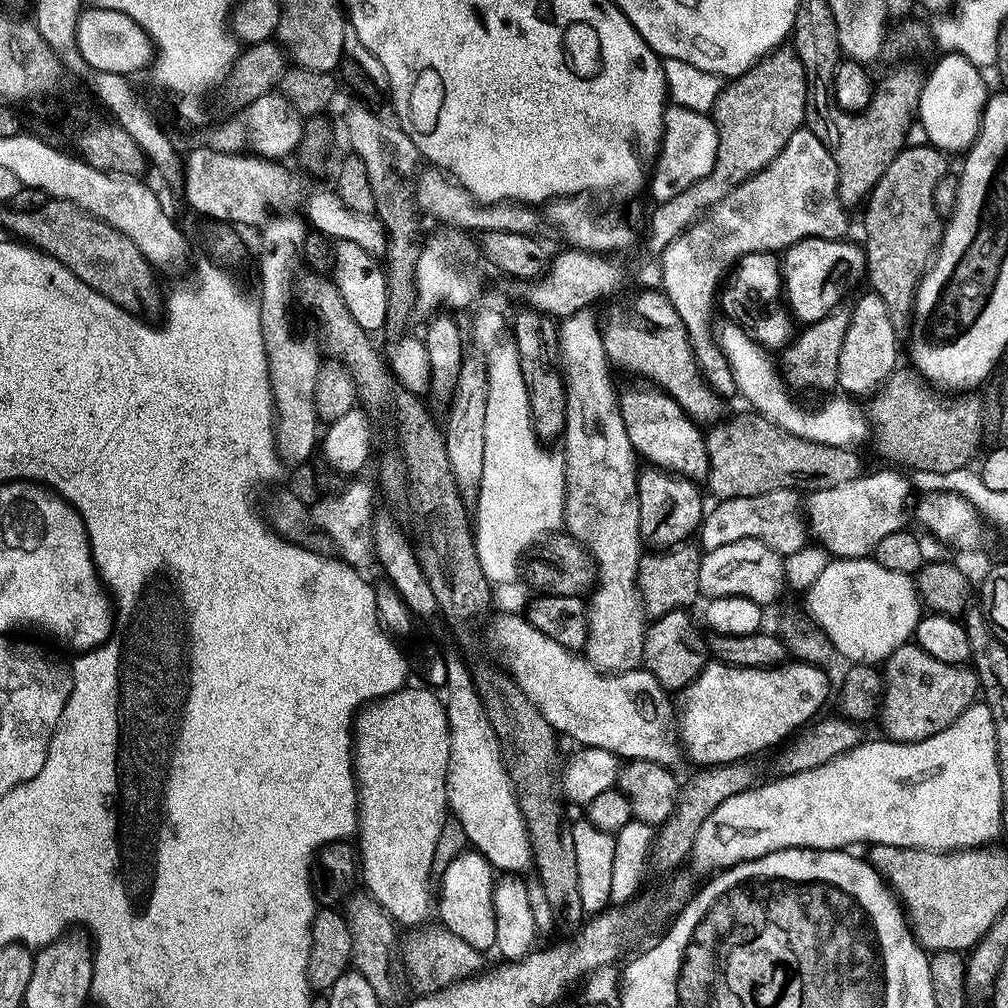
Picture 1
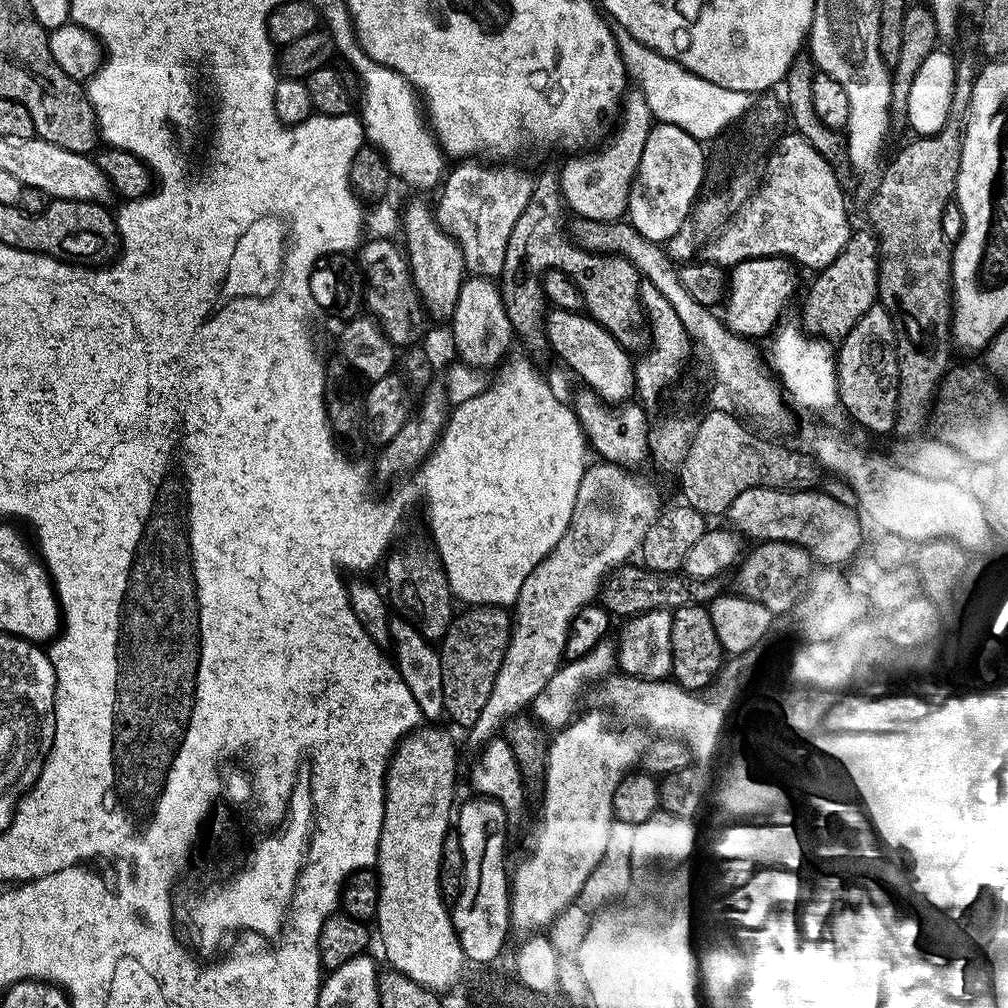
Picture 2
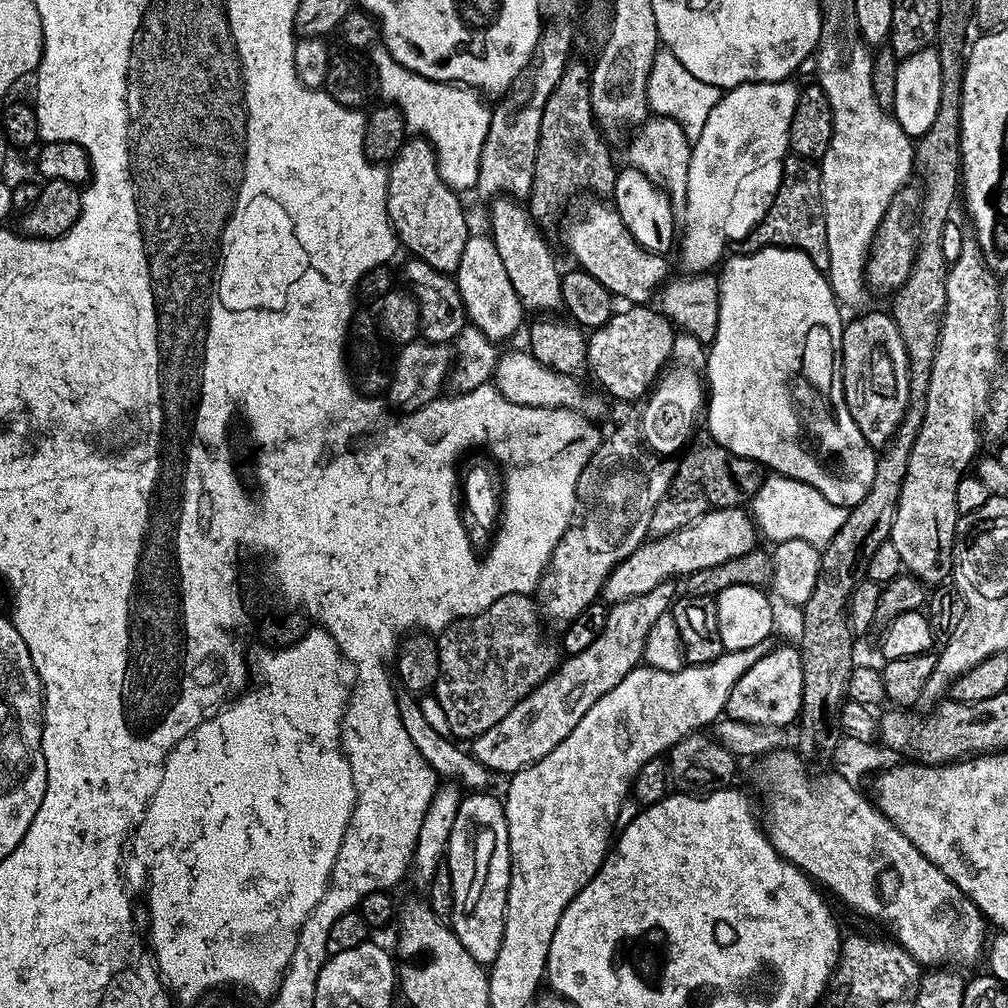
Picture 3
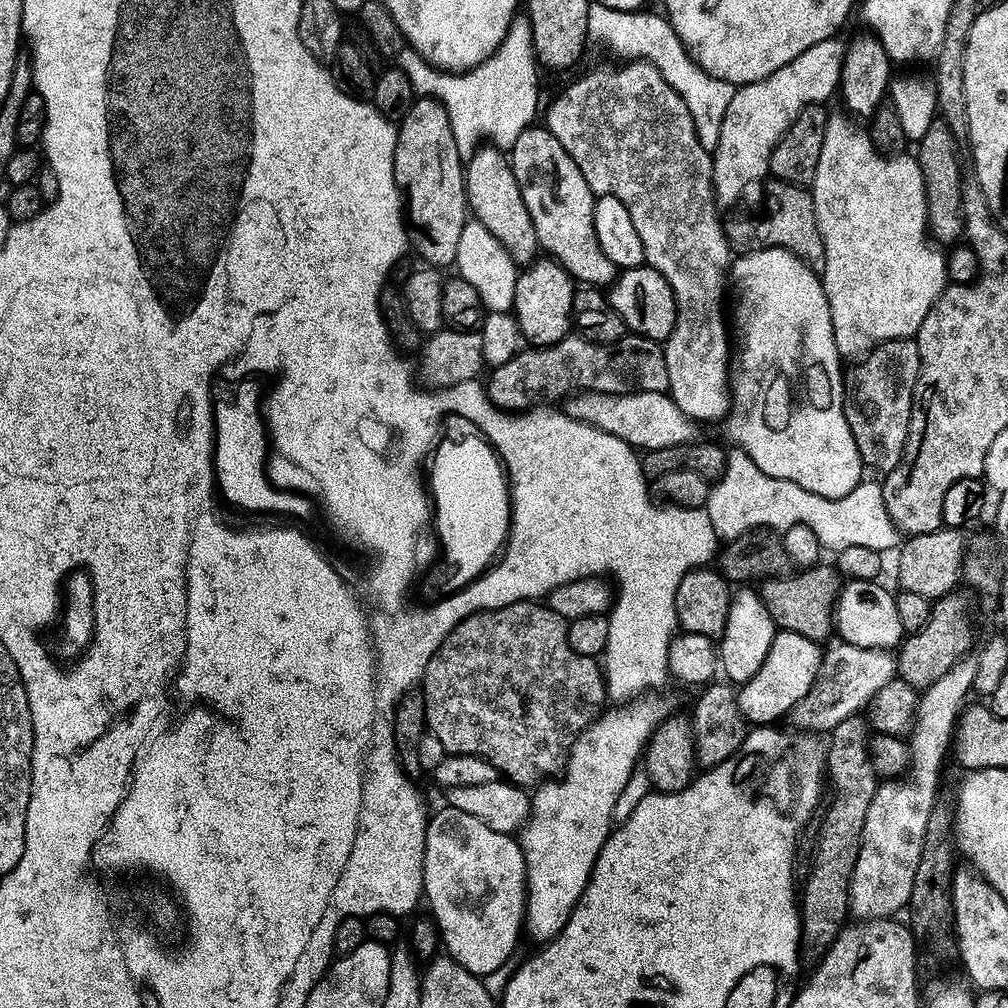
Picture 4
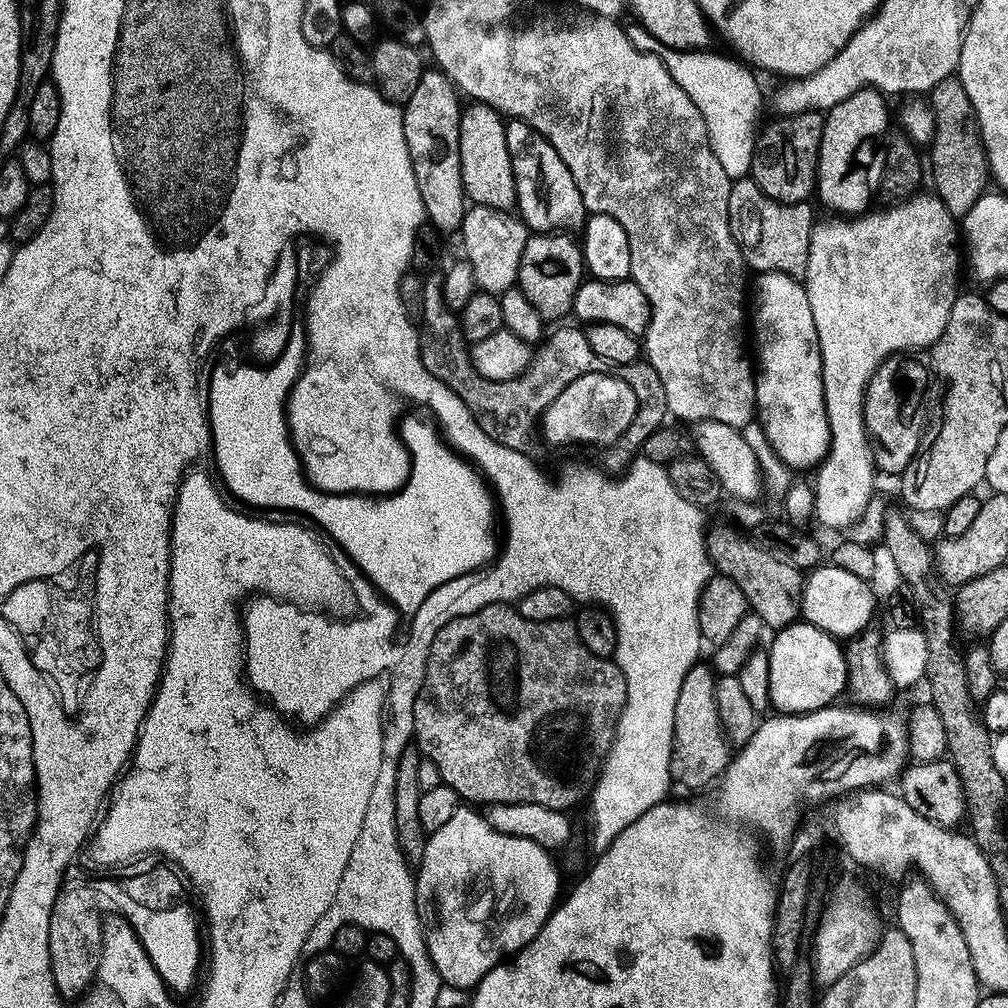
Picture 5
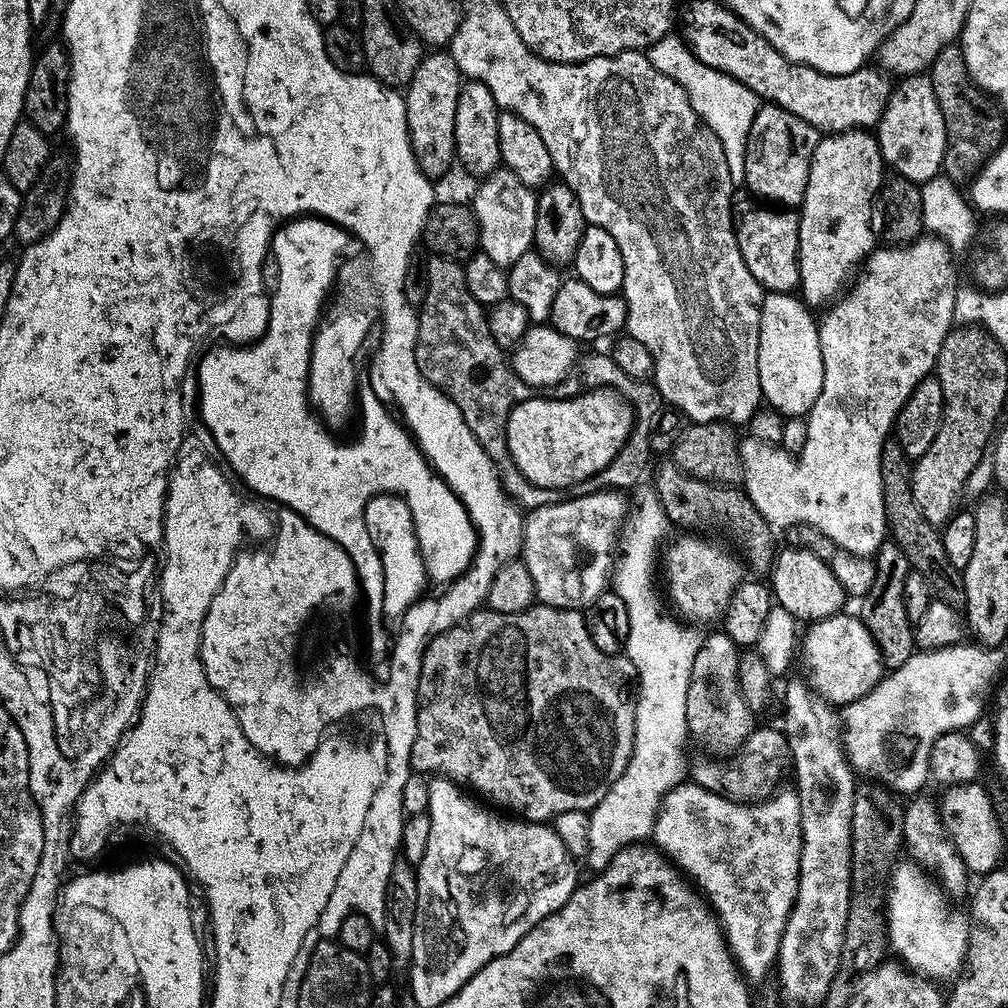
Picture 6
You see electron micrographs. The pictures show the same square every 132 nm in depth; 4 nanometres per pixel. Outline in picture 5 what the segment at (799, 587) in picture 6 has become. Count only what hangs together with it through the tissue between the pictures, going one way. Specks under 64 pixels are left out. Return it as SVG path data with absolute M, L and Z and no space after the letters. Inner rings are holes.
M817 566L805 575L804 589L800 595L800 611L809 624L818 626L823 632L837 638L851 638L859 635L873 622L878 596L871 583L835 566Z

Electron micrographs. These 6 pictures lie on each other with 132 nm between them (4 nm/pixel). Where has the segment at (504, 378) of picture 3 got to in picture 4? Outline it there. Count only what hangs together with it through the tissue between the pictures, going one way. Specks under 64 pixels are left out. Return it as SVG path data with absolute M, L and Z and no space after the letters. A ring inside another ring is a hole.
M578 392L567 404L566 411L573 420L581 420L583 424L606 434L614 434L614 438L622 438L622 442L631 444L637 450L653 452L679 444L691 444L697 439L697 421L682 414L668 392L627 392L622 396L605 392Z

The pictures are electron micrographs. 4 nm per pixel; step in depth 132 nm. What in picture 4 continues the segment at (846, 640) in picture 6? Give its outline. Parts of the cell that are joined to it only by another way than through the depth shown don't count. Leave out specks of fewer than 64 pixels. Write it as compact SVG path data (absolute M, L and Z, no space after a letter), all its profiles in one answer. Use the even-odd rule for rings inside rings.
M783 630L770 643L765 661L752 678L739 685L736 697L745 721L752 726L772 726L784 720L792 708L805 698L819 676L822 648L817 641Z

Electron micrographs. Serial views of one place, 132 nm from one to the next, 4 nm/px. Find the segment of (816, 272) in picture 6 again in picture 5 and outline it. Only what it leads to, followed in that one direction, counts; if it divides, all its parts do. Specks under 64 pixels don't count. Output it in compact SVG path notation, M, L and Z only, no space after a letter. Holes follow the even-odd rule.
M863 88L838 106L827 109L824 117L820 153L817 158L815 195L829 208L829 213L844 218L869 211L872 195L880 192L884 169L884 150L890 135L888 104L885 93L877 88Z

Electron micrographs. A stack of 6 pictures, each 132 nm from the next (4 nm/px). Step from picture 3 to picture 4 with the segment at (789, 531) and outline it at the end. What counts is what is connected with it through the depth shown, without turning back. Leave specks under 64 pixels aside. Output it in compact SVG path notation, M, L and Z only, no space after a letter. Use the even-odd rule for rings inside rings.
M731 447L725 455L725 468L719 480L715 481L708 492L708 500L705 504L705 512L710 518L717 539L727 542L743 533L755 528L771 528L773 531L785 532L795 525L804 524L816 533L820 546L829 553L835 554L846 550L849 546L867 546L875 552L886 549L894 549L901 545L902 534L886 510L885 499L882 495L879 481L868 482L862 480L858 486L840 499L822 498L821 495L803 490L797 483L786 479L776 479L772 475L759 470L741 448Z

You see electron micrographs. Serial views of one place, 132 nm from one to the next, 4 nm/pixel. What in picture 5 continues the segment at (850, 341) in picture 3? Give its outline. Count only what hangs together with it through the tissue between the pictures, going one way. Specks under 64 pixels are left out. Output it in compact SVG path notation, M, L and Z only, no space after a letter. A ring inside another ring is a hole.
M911 351L898 352L887 356L870 378L864 395L864 425L872 445L872 463L881 473L903 474L912 465L916 452L920 449L922 420L908 416L907 404L916 400L924 379L929 379L930 368L919 360L919 355Z

